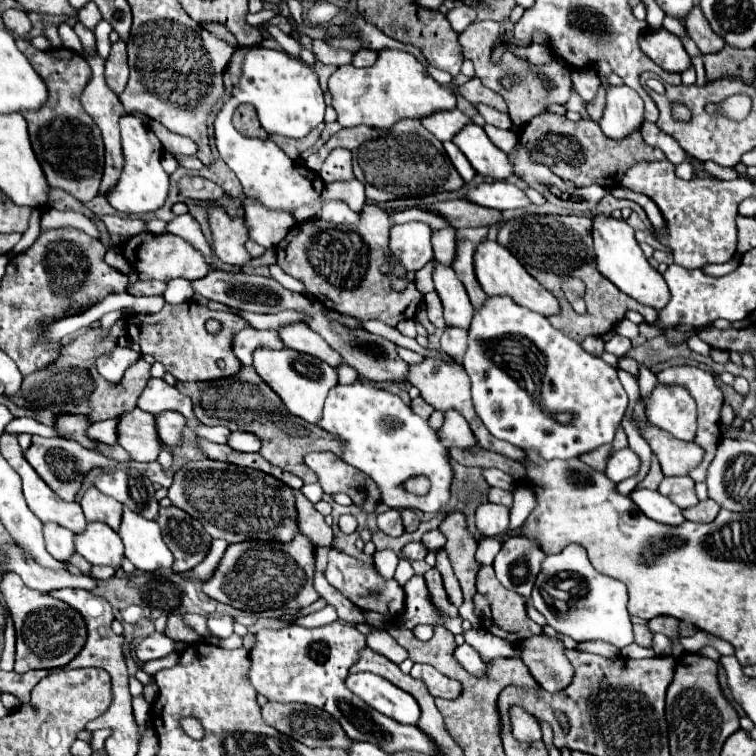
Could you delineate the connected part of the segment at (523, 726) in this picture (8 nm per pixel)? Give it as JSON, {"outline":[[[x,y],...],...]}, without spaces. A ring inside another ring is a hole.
{"outline":[[[521,707],[511,709],[511,723],[513,723],[515,739],[519,739],[519,741],[539,741],[541,739],[535,717],[529,713],[523,713]]]}

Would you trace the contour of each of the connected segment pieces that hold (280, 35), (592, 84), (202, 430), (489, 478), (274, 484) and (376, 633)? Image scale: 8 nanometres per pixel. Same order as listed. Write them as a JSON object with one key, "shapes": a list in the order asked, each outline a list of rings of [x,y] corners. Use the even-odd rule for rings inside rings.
{"shapes":[[[[267,25],[265,27],[267,29],[267,33],[289,53],[289,55],[293,55],[293,57],[299,57],[299,49],[301,49],[301,45],[293,39],[293,37],[289,37],[289,35],[285,35],[277,25]]],[[[587,67],[587,69],[573,69],[571,71],[571,81],[573,81],[573,91],[583,99],[583,101],[593,101],[599,83],[597,69]]],[[[195,425],[195,433],[203,439],[209,439],[209,441],[215,441],[215,443],[225,443],[227,441],[227,435],[231,433],[227,427],[205,427],[205,425]]],[[[483,469],[483,477],[491,487],[499,489],[513,489],[513,477],[499,471],[499,469]]],[[[209,459],[189,463],[175,473],[175,481],[169,487],[169,499],[175,507],[199,519],[213,539],[225,539],[227,543],[249,539],[275,539],[287,543],[299,533],[293,491],[275,477],[253,469]]],[[[373,627],[365,635],[365,639],[367,639],[367,647],[371,647],[373,651],[385,655],[387,659],[391,659],[397,665],[401,665],[409,657],[409,653],[385,629],[381,629],[381,627]]]]}

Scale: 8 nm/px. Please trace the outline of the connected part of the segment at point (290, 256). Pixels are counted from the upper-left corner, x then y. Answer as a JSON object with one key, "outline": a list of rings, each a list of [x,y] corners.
{"outline":[[[375,203],[363,205],[359,225],[331,225],[323,219],[303,221],[287,233],[283,245],[277,245],[277,263],[287,275],[303,281],[309,293],[313,293],[327,309],[335,309],[363,321],[377,319],[395,327],[399,321],[415,317],[423,295],[413,283],[407,285],[405,293],[391,289],[391,279],[405,275],[403,267],[397,269],[397,275],[379,273],[379,265],[385,261],[385,253],[389,249],[389,229],[391,219],[387,217],[387,211]]]}

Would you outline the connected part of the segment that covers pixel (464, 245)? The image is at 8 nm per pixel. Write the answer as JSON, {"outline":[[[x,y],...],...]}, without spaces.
{"outline":[[[471,241],[457,243],[457,253],[455,253],[455,259],[453,259],[451,267],[455,269],[457,277],[465,285],[473,307],[479,307],[485,301],[487,295],[483,293],[483,289],[481,289],[481,285],[479,285],[479,281],[475,277],[475,271],[473,271],[473,253],[475,253],[475,245]]]}

